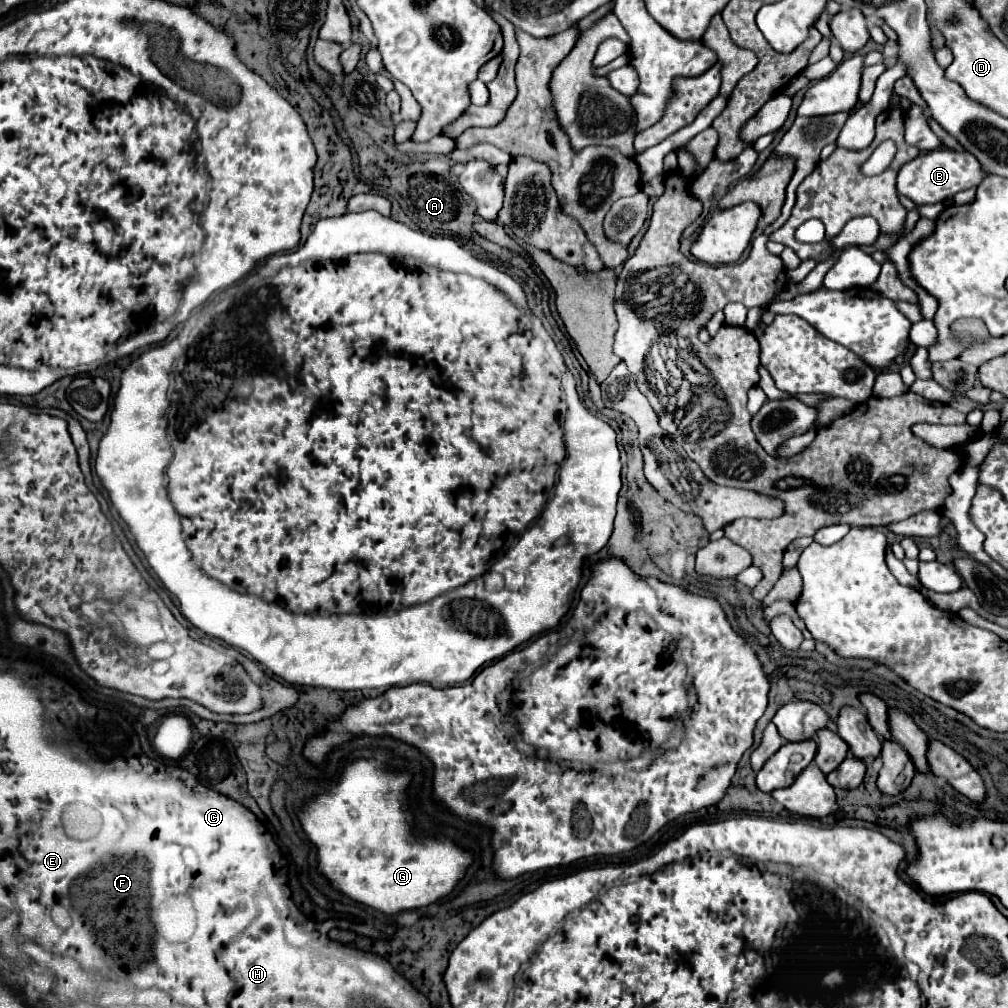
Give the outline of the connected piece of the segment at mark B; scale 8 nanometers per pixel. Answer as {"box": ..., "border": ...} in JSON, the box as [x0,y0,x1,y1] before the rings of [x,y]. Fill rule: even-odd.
{"box":[897,149,989,205],"border":[[[935,149],[921,153],[913,161],[905,163],[897,175],[897,191],[909,197],[915,205],[933,205],[953,197],[959,191],[979,187],[979,183],[989,173],[983,171],[983,165],[967,151],[949,151],[949,149]]]}

